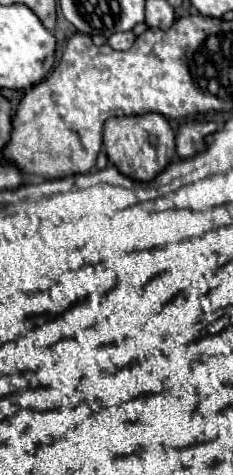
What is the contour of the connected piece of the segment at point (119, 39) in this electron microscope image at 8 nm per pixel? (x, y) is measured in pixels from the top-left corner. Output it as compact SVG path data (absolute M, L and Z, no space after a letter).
M123 31L123 33L115 33L115 35L109 37L109 45L111 45L113 49L117 49L117 51L129 49L129 47L133 45L133 41L135 41L133 31Z

